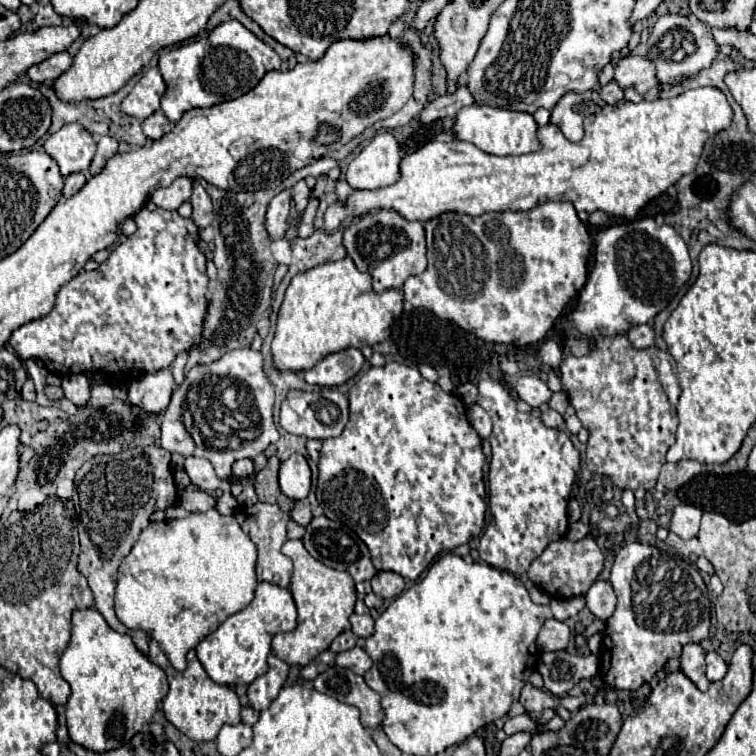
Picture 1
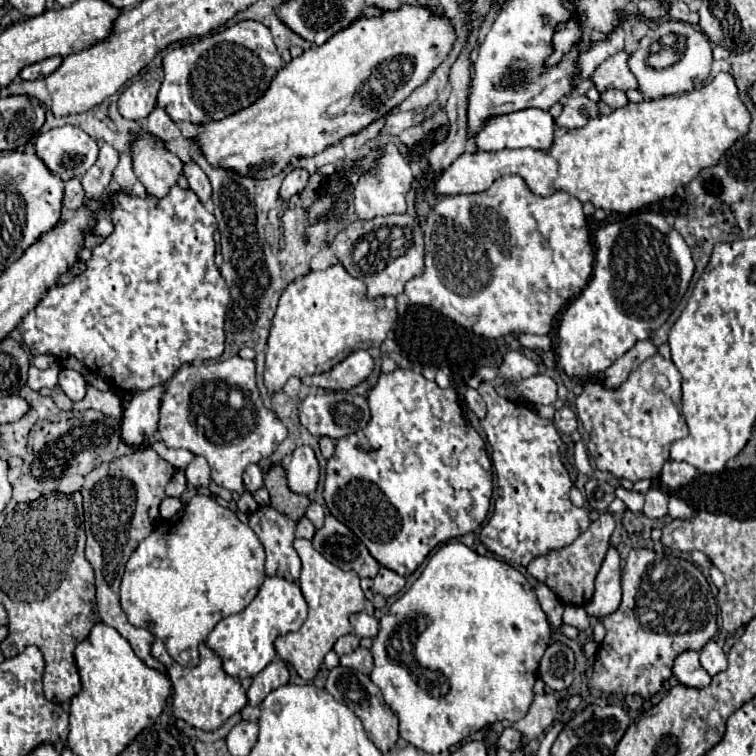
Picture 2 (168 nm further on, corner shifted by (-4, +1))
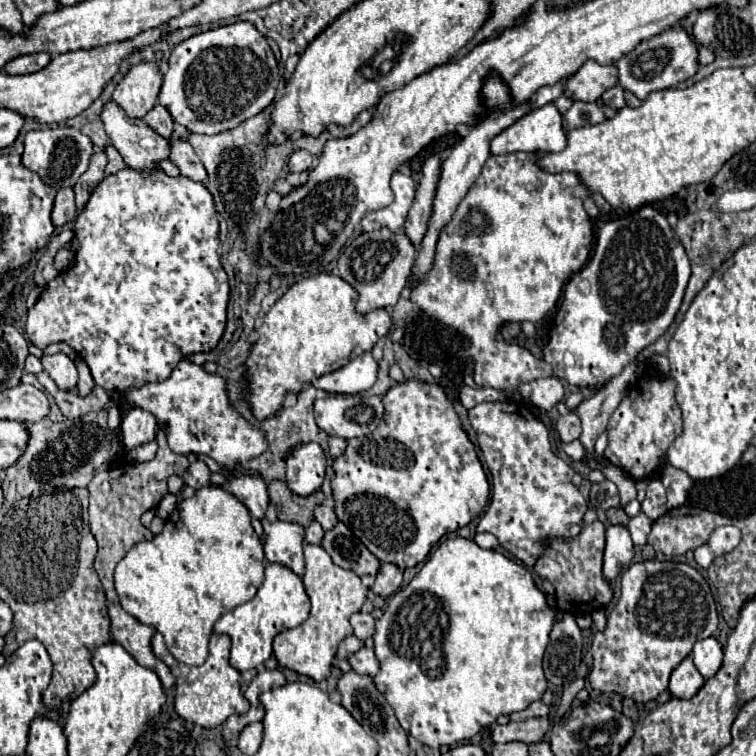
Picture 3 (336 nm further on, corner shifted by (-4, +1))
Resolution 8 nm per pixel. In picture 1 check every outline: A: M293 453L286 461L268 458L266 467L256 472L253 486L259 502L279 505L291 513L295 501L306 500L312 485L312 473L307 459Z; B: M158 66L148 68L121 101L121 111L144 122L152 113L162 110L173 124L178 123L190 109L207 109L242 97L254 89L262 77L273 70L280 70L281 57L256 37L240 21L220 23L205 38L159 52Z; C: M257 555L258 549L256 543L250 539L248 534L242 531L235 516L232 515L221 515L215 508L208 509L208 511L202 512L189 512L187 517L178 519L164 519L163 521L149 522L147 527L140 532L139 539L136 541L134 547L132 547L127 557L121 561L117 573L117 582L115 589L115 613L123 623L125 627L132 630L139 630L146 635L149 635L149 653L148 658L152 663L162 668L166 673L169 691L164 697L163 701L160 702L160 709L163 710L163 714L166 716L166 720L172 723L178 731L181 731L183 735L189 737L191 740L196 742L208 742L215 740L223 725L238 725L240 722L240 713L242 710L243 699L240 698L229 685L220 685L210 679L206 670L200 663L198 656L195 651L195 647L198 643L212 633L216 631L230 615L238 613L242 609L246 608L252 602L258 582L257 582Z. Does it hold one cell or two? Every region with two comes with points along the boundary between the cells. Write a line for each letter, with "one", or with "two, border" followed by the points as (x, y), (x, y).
A: two, border (281, 462), (278, 468), (278, 486), (294, 502)
B: two, border (157, 66), (165, 83), (165, 89), (160, 98), (161, 109)
C: two, border (150, 639), (157, 643), (169, 662), (180, 671), (186, 665), (186, 655), (194, 649)

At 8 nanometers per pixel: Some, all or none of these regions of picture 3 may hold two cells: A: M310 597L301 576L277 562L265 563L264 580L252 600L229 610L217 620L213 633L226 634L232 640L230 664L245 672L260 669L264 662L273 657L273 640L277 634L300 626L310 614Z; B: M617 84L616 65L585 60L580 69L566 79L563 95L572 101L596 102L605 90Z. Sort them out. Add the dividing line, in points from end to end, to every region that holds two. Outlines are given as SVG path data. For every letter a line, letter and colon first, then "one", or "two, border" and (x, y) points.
A: one
B: one

